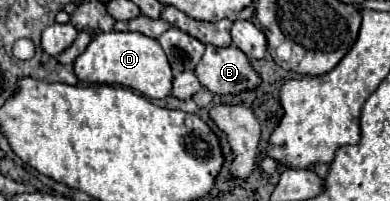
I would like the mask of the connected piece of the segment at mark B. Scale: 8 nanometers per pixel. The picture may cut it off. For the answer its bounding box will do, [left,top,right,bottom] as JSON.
[194,44,262,96]

